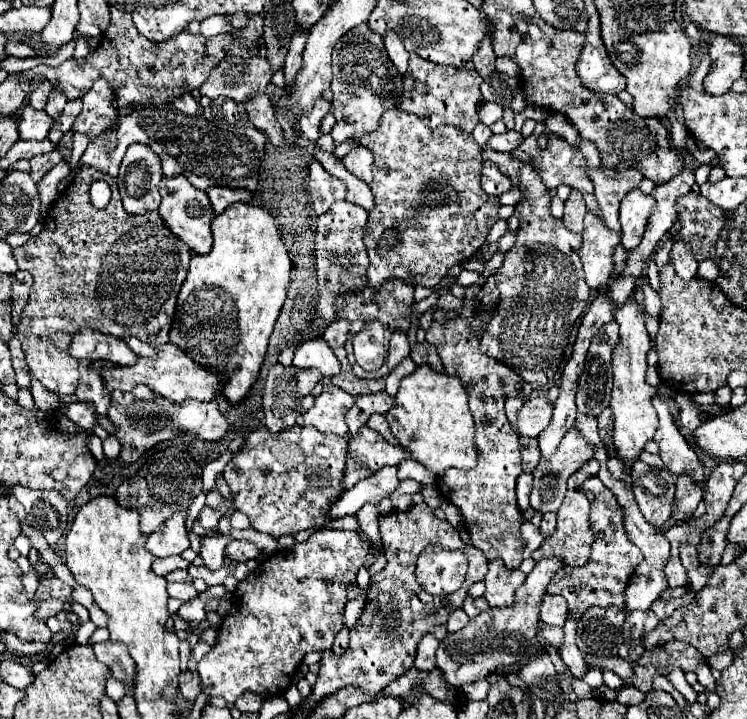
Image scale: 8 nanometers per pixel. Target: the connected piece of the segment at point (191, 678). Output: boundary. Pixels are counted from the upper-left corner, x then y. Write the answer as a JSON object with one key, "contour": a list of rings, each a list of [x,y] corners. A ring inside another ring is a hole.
{"contour":[[[183,671],[179,675],[179,693],[185,701],[195,701],[195,697],[201,693],[199,689],[199,677],[193,671]]]}

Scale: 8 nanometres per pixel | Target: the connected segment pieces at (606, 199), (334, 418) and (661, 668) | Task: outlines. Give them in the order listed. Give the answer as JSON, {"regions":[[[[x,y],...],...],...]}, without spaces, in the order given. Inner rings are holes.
{"regions":[[[[579,137],[579,151],[583,153],[587,161],[587,175],[595,187],[599,215],[611,231],[619,231],[621,229],[619,227],[619,203],[627,191],[635,189],[641,183],[643,175],[639,175],[635,169],[611,171],[603,167],[603,163],[599,161],[597,145],[591,145],[591,141],[583,141],[581,137]]],[[[327,383],[323,393],[315,397],[315,405],[303,415],[305,425],[313,425],[321,433],[335,433],[335,435],[349,435],[345,425],[345,413],[353,405],[353,397],[343,389]]],[[[667,641],[667,645],[659,645],[659,649],[651,649],[651,653],[643,653],[631,667],[633,667],[633,679],[631,679],[631,685],[637,687],[639,691],[643,693],[649,693],[653,689],[653,677],[655,675],[663,675],[667,677],[667,673],[671,673],[671,669],[681,669],[681,671],[693,671],[697,669],[697,663],[699,663],[699,651],[683,641]]]]}

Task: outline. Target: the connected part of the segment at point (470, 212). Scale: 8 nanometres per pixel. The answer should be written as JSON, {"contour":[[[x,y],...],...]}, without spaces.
{"contour":[[[387,109],[387,113],[381,117],[379,121],[379,129],[371,131],[371,133],[363,133],[363,137],[359,139],[359,143],[363,147],[367,147],[373,155],[375,155],[375,167],[373,167],[373,183],[371,183],[371,191],[373,191],[373,197],[375,197],[375,205],[373,209],[369,211],[369,217],[367,217],[367,233],[365,233],[365,247],[367,247],[367,253],[369,253],[369,271],[367,271],[367,277],[369,277],[369,283],[373,287],[379,287],[385,279],[391,279],[391,277],[397,277],[397,279],[403,279],[407,283],[421,283],[425,287],[437,287],[445,277],[447,277],[447,271],[453,267],[453,265],[461,265],[465,263],[467,259],[471,259],[479,249],[481,245],[485,243],[485,237],[489,235],[489,229],[491,225],[497,221],[497,209],[501,207],[499,199],[493,197],[493,195],[487,195],[481,185],[479,185],[479,179],[481,179],[481,167],[483,167],[483,161],[481,161],[481,147],[475,143],[473,135],[467,135],[467,133],[461,133],[459,129],[451,127],[451,125],[441,125],[437,129],[429,129],[429,123],[427,123],[427,117],[417,117],[417,115],[411,115],[411,113],[405,113],[401,109]]]}

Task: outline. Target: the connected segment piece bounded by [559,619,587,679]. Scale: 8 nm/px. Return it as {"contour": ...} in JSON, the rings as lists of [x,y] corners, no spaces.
{"contour":[[[567,619],[565,627],[563,627],[563,641],[559,645],[559,653],[561,653],[561,659],[567,663],[567,667],[571,669],[571,673],[577,679],[581,679],[587,673],[587,669],[585,669],[583,653],[577,649],[575,635],[577,635],[577,625],[575,625],[575,621]]]}

